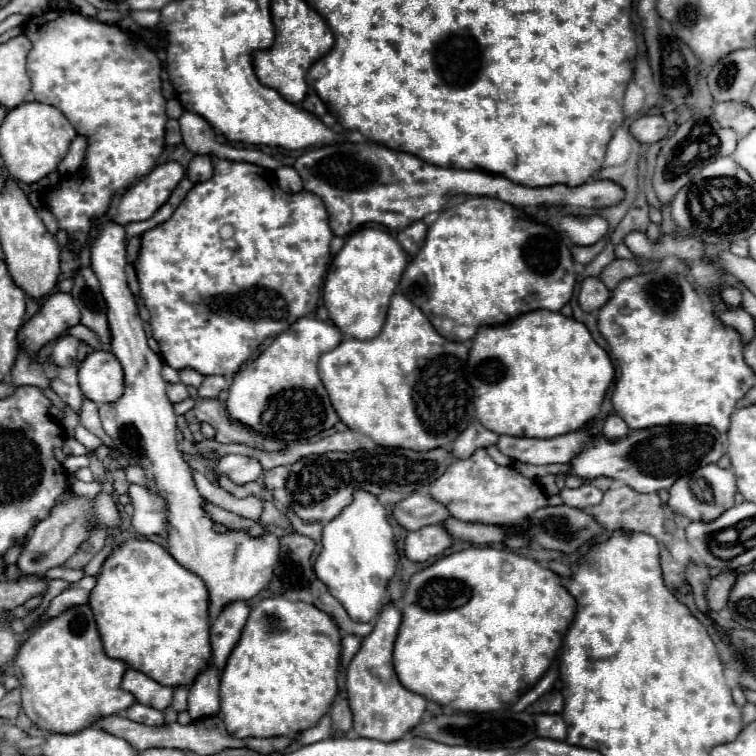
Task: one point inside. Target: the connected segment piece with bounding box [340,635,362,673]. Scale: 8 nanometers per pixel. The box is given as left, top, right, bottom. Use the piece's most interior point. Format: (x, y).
(350, 643)

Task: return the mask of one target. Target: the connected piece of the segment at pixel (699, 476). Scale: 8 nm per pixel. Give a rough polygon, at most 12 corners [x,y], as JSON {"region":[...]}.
{"region":[[718,465],[684,475],[668,507],[690,521],[734,505],[736,477]]}

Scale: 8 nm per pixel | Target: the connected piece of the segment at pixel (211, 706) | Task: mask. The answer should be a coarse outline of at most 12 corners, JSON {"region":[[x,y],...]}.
{"region":[[214,665],[196,677],[188,695],[194,721],[218,713],[220,675]]}

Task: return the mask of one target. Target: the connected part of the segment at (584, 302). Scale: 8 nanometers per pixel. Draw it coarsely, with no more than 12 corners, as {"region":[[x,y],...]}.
{"region":[[598,277],[580,285],[582,311],[596,311],[610,299],[610,291]]}

